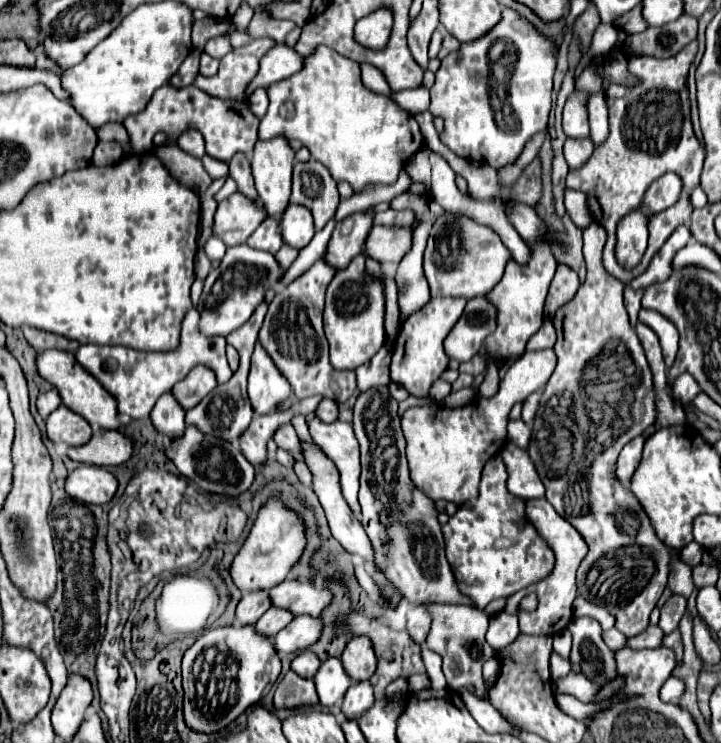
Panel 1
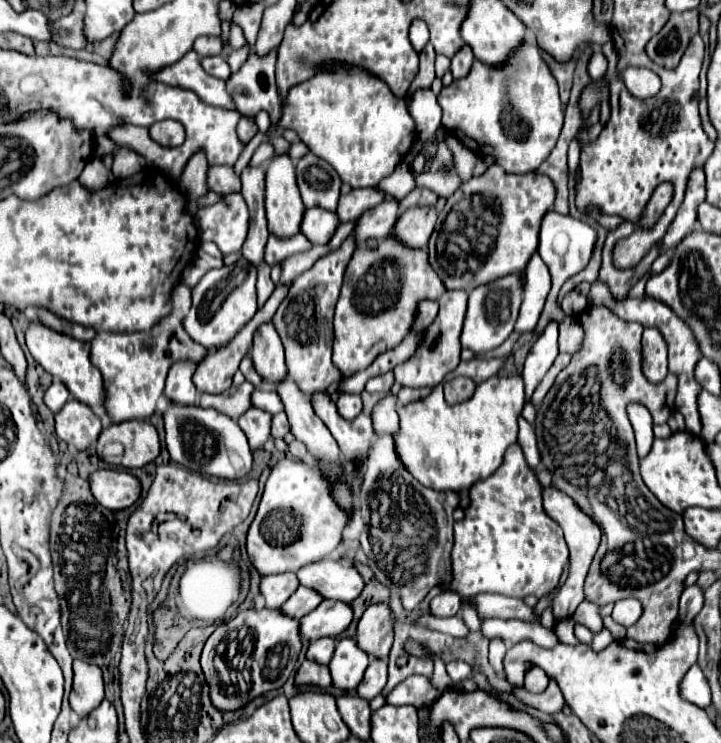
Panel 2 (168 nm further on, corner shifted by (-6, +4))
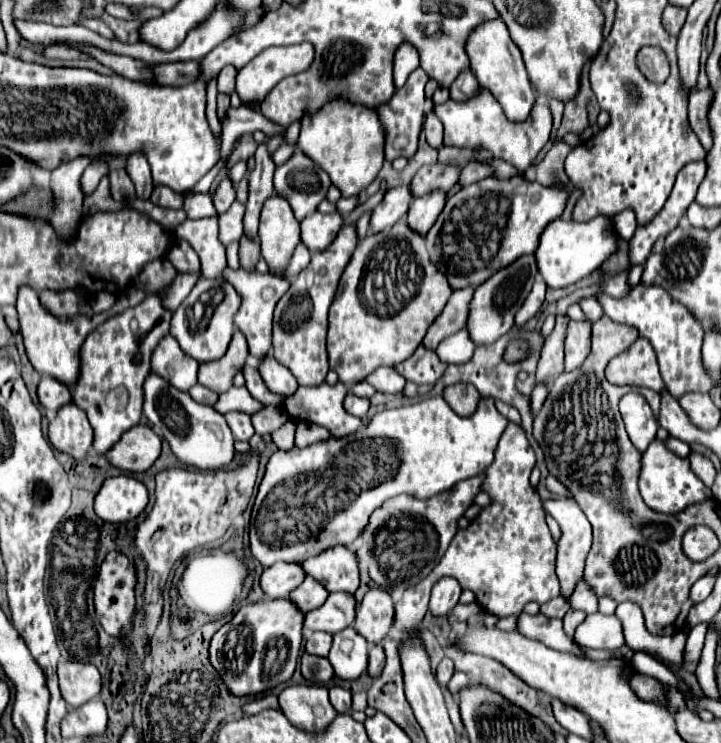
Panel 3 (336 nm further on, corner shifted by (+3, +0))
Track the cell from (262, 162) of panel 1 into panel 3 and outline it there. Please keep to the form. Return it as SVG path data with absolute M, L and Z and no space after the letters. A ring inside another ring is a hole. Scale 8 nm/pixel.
M272 196L266 200L260 214L260 252L274 276L284 278L286 266L300 244L300 222L294 218L284 198Z

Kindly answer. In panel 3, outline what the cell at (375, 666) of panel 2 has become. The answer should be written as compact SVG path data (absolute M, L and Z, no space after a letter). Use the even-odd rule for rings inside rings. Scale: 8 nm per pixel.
M374 644L374 646L370 648L368 674L376 678L376 676L382 672L382 668L384 668L384 662L386 662L386 658L384 658L384 648L382 648L382 644Z

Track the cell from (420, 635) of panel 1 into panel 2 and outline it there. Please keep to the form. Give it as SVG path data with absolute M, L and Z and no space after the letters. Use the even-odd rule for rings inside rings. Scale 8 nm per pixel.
M441 592L437 594L431 604L429 604L429 612L437 618L449 618L449 616L455 616L461 608L461 602L459 602L459 594L457 592Z

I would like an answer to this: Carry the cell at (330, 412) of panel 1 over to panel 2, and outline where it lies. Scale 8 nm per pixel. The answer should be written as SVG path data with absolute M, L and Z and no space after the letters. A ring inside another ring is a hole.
M341 394L337 400L337 410L343 418L353 420L361 412L361 398L357 394Z

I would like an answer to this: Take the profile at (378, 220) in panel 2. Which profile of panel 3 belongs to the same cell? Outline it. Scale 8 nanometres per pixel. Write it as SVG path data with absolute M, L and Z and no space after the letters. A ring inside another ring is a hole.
M408 184L390 188L384 200L372 212L372 220L370 220L372 232L380 232L384 228L394 226L394 222L398 222L408 212L410 204L412 204L412 194Z

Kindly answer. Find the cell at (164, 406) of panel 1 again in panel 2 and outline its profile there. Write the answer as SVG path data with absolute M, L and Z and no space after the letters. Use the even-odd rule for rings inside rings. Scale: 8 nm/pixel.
M179 362L173 364L167 376L167 384L165 384L165 392L163 396L169 402L175 402L179 406L195 406L197 404L197 390L191 382L191 376L195 372L193 362Z

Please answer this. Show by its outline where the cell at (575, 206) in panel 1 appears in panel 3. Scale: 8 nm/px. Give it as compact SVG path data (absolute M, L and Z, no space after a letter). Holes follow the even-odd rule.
M624 210L620 214L614 216L614 230L618 232L618 236L622 240L630 240L634 236L634 230L636 230L636 214L632 210Z

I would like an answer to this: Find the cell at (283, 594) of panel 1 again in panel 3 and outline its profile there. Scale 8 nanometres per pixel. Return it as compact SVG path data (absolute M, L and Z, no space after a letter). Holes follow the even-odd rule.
M334 546L322 554L302 562L306 574L314 576L324 584L328 592L350 592L354 594L360 586L356 552L346 546Z

